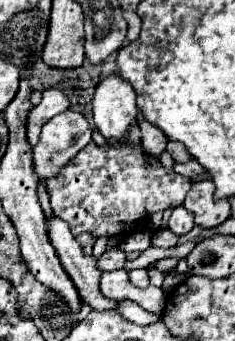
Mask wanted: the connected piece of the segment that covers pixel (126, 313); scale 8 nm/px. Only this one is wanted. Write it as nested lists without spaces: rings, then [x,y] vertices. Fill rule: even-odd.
[[[119,301],[121,303],[121,315],[133,323],[139,323],[139,325],[151,325],[151,323],[157,323],[161,321],[161,315],[155,315],[155,313],[147,313],[143,307],[139,307],[137,303],[129,303],[129,301]]]

